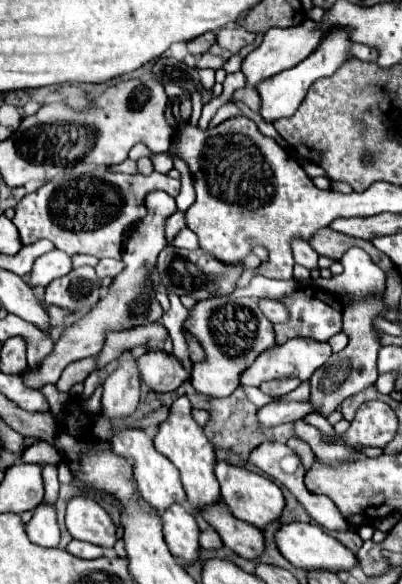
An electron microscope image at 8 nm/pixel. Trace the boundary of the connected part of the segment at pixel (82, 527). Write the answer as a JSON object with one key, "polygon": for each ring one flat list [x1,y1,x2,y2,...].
{"polygon":[[75,496,67,504,67,530,73,538,97,544,101,548,113,548,117,542,117,528,111,516,87,496]]}

